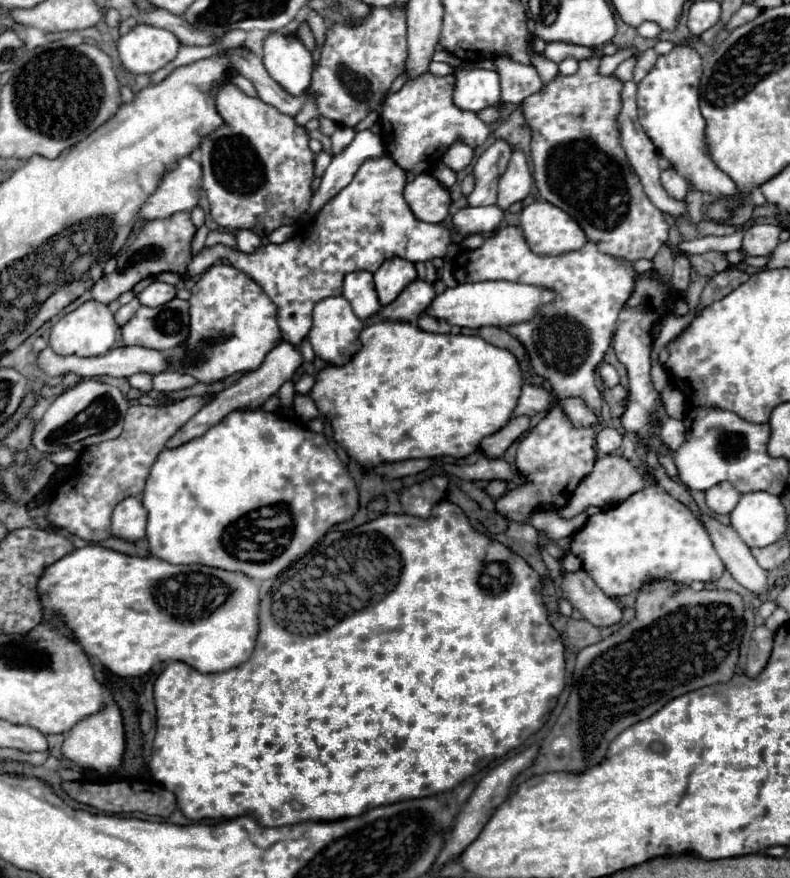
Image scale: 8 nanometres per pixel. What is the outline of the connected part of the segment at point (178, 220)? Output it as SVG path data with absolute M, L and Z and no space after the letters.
M175 213L169 219L157 219L157 221L149 221L141 227L141 231L137 233L137 239L117 255L119 263L117 269L111 275L103 275L93 287L93 299L101 301L101 303L111 303L115 301L121 293L131 291L135 283L139 283L145 277L155 277L163 271L171 271L175 275L179 275L181 279L187 279L187 265L191 261L191 241L195 237L195 225L191 223L189 213Z

